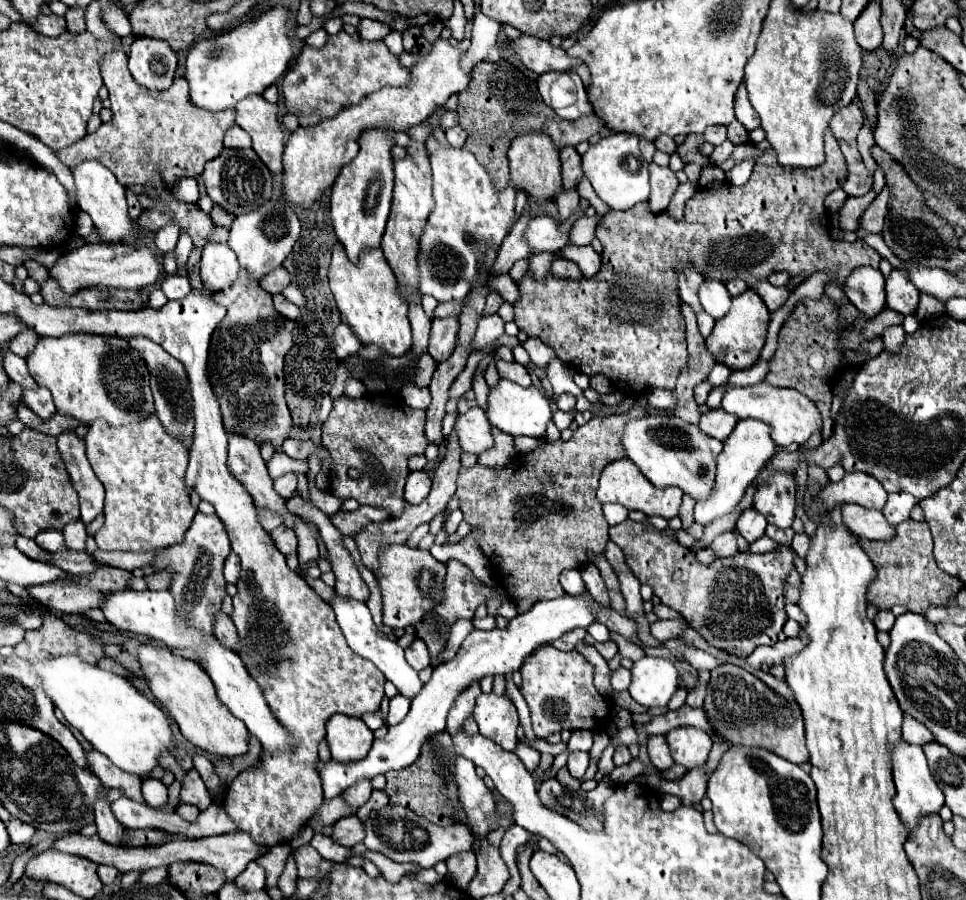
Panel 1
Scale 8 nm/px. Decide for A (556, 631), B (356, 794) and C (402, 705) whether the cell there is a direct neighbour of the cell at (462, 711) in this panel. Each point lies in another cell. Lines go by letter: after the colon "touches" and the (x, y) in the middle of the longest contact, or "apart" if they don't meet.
A: touches (454, 701)
B: apart
C: apart

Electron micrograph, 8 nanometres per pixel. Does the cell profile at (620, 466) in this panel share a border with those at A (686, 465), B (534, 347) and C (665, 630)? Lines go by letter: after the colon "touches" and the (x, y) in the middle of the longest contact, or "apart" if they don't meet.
A: touches (650, 481)
B: apart
C: apart

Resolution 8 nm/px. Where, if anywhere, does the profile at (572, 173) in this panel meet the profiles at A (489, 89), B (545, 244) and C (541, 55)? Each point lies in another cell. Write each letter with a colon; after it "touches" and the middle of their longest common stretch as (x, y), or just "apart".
A: touches (567, 146)
B: apart
C: apart

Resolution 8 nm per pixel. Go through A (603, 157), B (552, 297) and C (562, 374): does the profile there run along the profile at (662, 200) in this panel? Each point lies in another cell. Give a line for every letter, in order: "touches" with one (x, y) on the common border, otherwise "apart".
A: touches (649, 182)
B: touches (655, 211)
C: apart

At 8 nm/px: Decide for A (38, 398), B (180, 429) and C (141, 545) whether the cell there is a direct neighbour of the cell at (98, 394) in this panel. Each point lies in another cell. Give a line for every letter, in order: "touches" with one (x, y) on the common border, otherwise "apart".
A: touches (51, 395)
B: touches (147, 371)
C: touches (120, 425)

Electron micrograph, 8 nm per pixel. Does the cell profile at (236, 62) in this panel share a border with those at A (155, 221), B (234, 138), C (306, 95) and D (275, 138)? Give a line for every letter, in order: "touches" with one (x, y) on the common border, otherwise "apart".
A: touches (201, 107)
B: apart
C: touches (288, 66)
D: touches (245, 97)

